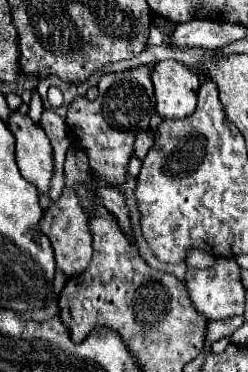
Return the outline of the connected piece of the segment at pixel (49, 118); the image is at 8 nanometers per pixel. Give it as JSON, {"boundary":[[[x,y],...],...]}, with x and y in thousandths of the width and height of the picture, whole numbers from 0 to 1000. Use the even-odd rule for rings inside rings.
{"boundary":[[[206,293],[165,304],[157,331],[181,347],[181,358],[214,390],[214,487],[206,487],[198,530],[222,540],[222,535],[238,535],[238,524],[262,503],[254,433],[262,433],[262,406],[286,390],[286,368],[278,368],[278,347],[270,347],[262,325],[230,304],[214,304]]]}

